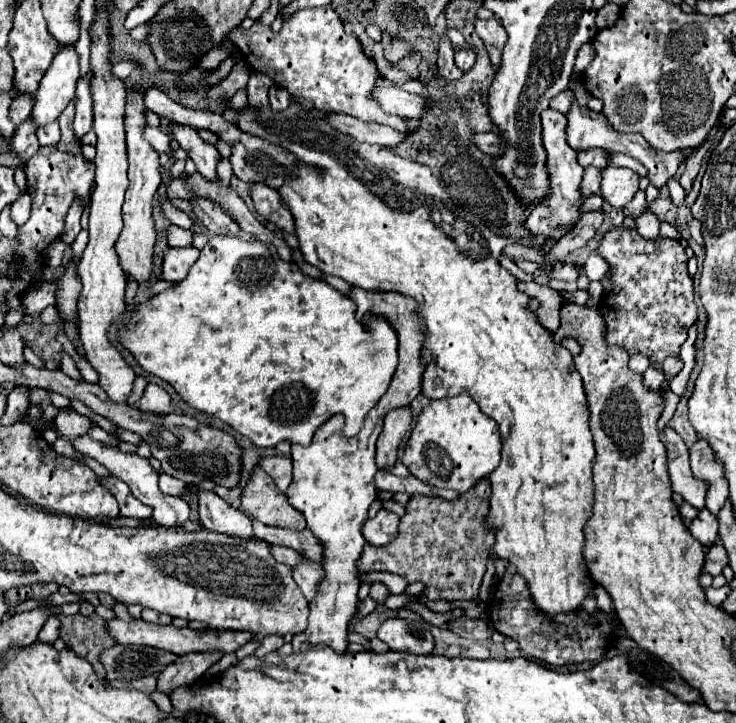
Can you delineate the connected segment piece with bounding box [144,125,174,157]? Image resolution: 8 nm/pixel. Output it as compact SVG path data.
M146 125L146 129L144 129L144 137L146 137L146 141L156 149L158 155L166 153L168 157L174 157L174 149L170 147L170 137L164 135L160 129L154 129L154 127Z

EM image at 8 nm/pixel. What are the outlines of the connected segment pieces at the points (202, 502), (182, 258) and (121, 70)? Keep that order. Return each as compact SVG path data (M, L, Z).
M214 491L198 493L198 513L200 513L198 523L206 531L216 531L216 533L224 533L228 537L240 537L246 541L254 537L250 517L230 507Z
M184 247L184 249L168 249L164 253L164 261L162 261L162 281L172 281L178 283L182 281L190 267L196 263L200 251L194 247Z
M120 61L120 63L114 63L114 67L112 67L114 75L118 75L122 79L128 79L134 69L136 69L136 63L132 63L132 61Z

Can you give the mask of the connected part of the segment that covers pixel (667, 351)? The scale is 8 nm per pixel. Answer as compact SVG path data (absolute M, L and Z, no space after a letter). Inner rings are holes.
M616 227L616 229L608 231L606 237L602 239L602 243L600 243L600 247L598 247L598 255L602 255L602 257L610 263L610 267L612 267L610 277L606 277L606 279L602 281L602 285L604 285L604 295L602 295L600 303L598 303L598 309L600 309L602 317L606 319L606 341L608 341L610 345L618 345L618 347L628 349L628 353L632 353L632 355L634 355L634 353L646 353L646 355L650 357L650 361L652 361L654 367L662 367L662 361L664 361L668 355L678 355L678 353L680 353L680 347L682 347L682 343L684 343L686 337L688 337L688 329L692 327L692 323L696 321L696 315L698 315L698 309L696 309L696 305L694 305L692 279L688 277L688 269L686 269L686 273L680 269L680 267L686 267L686 263L688 263L688 257L686 257L686 253L684 253L684 247L682 247L676 239L658 237L658 239L654 239L654 241L648 241L648 239L640 237L636 229Z

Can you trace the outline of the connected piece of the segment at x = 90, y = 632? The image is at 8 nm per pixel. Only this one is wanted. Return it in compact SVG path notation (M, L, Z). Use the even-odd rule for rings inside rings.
M96 613L86 617L86 615L58 615L62 621L60 637L68 645L68 649L76 651L82 657L88 657L88 661L94 665L96 673L104 677L104 667L100 665L98 657L102 651L110 649L114 641L106 633L104 619L98 617Z

